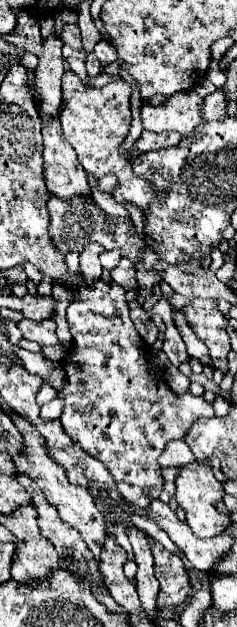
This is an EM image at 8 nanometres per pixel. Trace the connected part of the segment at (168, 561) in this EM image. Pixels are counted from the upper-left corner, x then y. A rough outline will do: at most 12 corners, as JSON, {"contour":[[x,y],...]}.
{"contour":[[153,546],[159,608],[185,602],[191,584],[179,556]]}

